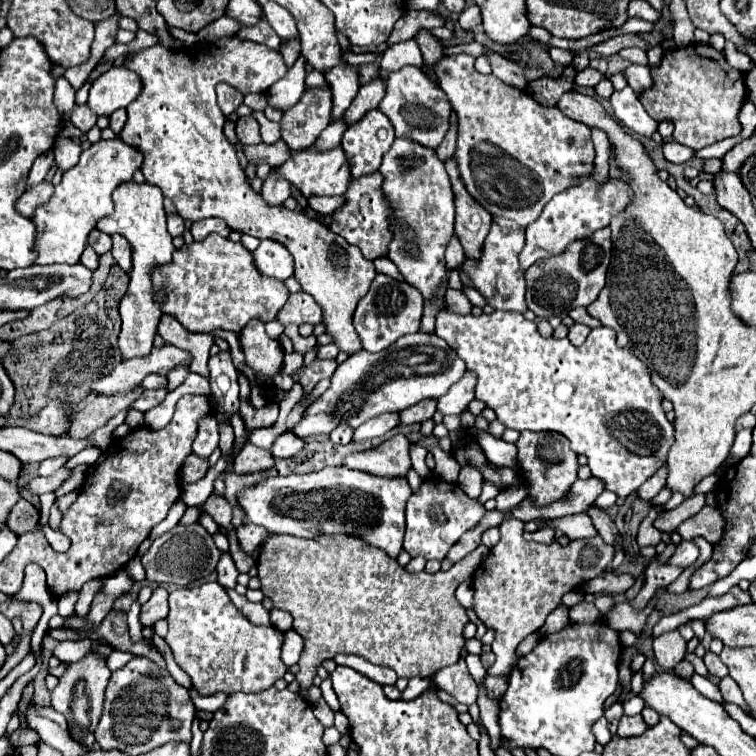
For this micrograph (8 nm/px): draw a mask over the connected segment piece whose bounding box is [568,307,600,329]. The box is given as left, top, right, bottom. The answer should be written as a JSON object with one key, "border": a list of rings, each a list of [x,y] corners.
{"border":[[[574,307],[574,309],[570,309],[570,311],[568,311],[568,317],[572,317],[574,323],[582,323],[582,325],[588,325],[588,327],[592,327],[592,329],[594,329],[594,327],[600,327],[600,323],[598,323],[594,317],[590,317],[584,307]]]}

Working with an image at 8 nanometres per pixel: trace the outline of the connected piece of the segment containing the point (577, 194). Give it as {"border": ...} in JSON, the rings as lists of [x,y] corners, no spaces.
{"border":[[[586,177],[586,179],[582,179],[580,185],[554,195],[552,201],[544,207],[540,219],[534,221],[526,229],[526,245],[520,251],[522,271],[526,271],[538,259],[562,253],[568,243],[584,239],[588,235],[592,235],[594,231],[608,227],[610,217],[622,213],[626,209],[626,205],[630,203],[630,197],[632,197],[632,189],[622,179],[608,179],[604,185],[598,187],[592,177]]]}

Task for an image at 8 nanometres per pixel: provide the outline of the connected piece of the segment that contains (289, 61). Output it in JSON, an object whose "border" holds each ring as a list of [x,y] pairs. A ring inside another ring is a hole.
{"border":[[[290,39],[290,41],[282,41],[280,45],[280,53],[284,57],[284,63],[288,67],[294,65],[294,61],[300,57],[300,39]]]}

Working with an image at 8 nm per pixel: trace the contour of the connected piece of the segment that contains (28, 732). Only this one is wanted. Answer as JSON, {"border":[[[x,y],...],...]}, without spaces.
{"border":[[[16,729],[12,735],[8,735],[8,741],[14,749],[18,747],[24,747],[24,745],[36,745],[38,743],[38,733],[34,729]]]}

